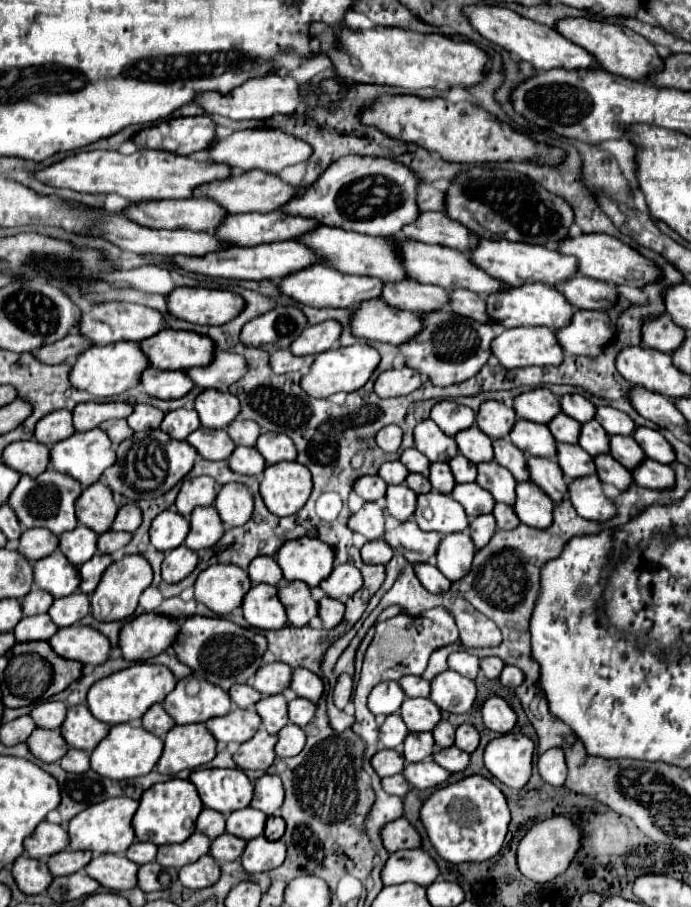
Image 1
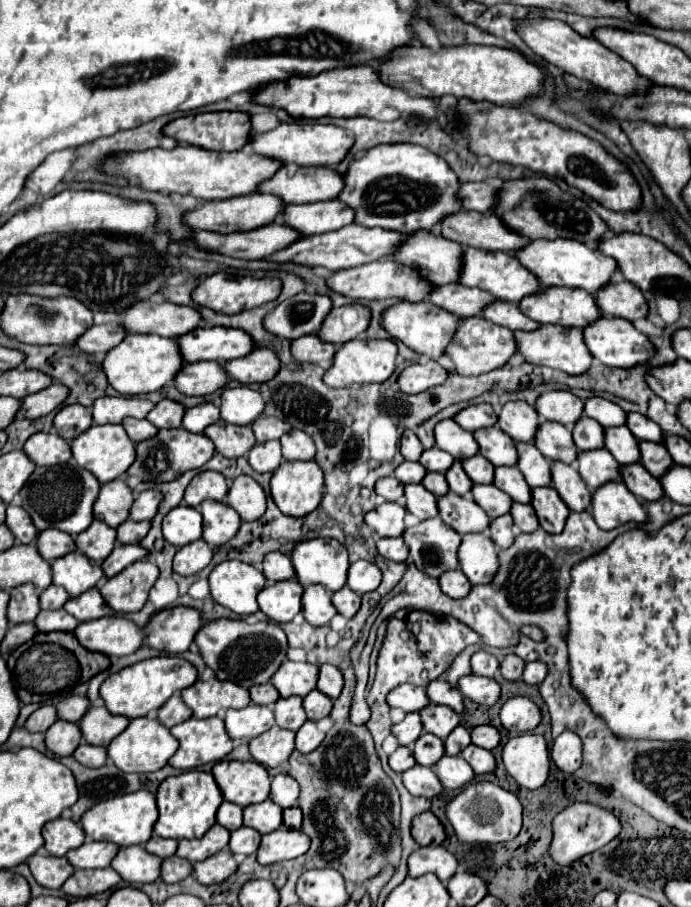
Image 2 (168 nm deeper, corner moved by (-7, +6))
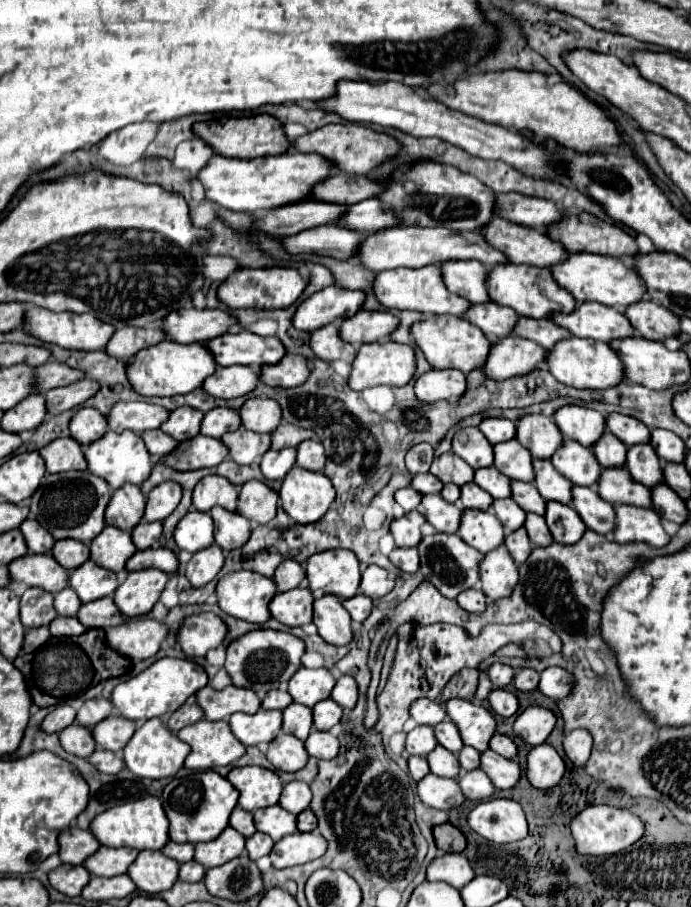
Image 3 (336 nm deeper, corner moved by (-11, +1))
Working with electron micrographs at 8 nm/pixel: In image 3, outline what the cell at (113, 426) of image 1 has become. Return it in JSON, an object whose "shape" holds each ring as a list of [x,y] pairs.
{"shape":[[[155,429],[155,431],[145,431],[143,433],[143,441],[149,449],[151,455],[157,455],[157,457],[165,457],[169,455],[179,443],[173,441],[173,437],[169,437],[167,433],[163,433],[161,429]]]}

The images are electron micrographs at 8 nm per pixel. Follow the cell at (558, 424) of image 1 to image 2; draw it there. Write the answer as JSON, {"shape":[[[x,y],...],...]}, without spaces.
{"shape":[[[581,416],[573,424],[573,440],[579,450],[603,448],[603,426],[589,416]]]}

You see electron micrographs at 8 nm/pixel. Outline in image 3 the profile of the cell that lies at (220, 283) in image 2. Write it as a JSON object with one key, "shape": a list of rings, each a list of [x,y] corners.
{"shape":[[[271,267],[271,269],[239,269],[227,281],[221,283],[217,295],[219,299],[229,305],[231,309],[245,309],[245,307],[255,307],[255,309],[287,309],[291,307],[301,293],[305,291],[307,281],[299,275],[297,269],[289,267]]]}

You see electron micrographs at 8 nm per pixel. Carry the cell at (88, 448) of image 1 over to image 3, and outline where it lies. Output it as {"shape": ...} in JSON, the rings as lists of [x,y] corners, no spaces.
{"shape":[[[107,431],[99,441],[93,441],[85,449],[85,457],[87,457],[87,463],[89,463],[89,471],[93,475],[109,481],[111,489],[119,489],[125,483],[141,485],[151,475],[151,469],[153,469],[151,455],[149,455],[145,443],[143,443],[143,439],[133,431],[125,431],[125,433]]]}

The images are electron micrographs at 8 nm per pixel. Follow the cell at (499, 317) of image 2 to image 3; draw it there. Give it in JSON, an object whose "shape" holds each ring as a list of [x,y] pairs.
{"shape":[[[521,317],[515,329],[515,335],[523,337],[523,339],[531,339],[535,343],[539,343],[541,347],[545,347],[547,351],[551,351],[555,347],[555,343],[569,339],[571,333],[559,325],[555,325],[553,321],[545,319],[545,321],[533,321],[529,317]]]}

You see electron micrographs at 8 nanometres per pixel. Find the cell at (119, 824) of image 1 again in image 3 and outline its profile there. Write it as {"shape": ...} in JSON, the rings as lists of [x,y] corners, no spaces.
{"shape":[[[145,797],[139,801],[125,803],[121,807],[107,809],[105,813],[97,815],[91,823],[91,833],[105,847],[133,847],[137,851],[163,849],[165,843],[169,841],[169,821],[161,801],[157,797]]]}

